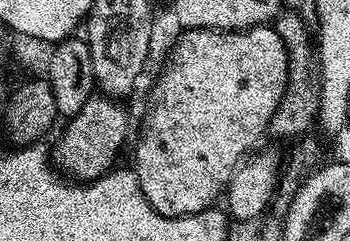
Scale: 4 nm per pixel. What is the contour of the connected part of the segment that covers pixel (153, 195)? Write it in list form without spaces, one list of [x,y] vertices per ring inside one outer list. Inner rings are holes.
[[[256,25],[247,31],[185,29],[179,35],[181,37],[177,39],[176,46],[168,57],[168,66],[165,67],[160,82],[152,89],[152,98],[148,101],[148,114],[144,117],[144,138],[136,145],[136,165],[134,164],[140,190],[146,195],[150,207],[154,207],[154,211],[158,211],[164,217],[189,217],[195,213],[203,213],[205,209],[215,206],[219,197],[221,200],[222,194],[227,190],[228,180],[241,162],[253,152],[251,149],[259,143],[260,136],[263,138],[267,134],[270,119],[286,91],[288,82],[288,52],[275,28]]]

